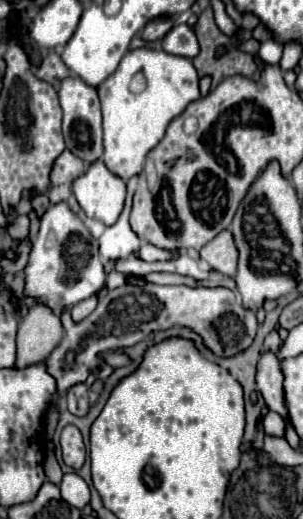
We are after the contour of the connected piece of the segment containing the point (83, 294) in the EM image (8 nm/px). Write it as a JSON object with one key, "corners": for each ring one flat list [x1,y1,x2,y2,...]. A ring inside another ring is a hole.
{"corners":[[67,203,51,205,41,217,41,227,35,241,31,243,23,273,23,295,47,305,55,315,61,315,63,309,71,309,75,303,95,295,105,285,107,277,99,259,99,251,97,247,93,247,93,237,89,241,89,229,85,227,83,219,69,209]]}

